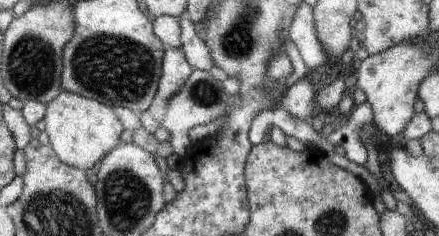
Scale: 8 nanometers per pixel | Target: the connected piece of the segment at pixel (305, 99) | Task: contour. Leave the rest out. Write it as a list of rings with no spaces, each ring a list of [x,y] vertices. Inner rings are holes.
[[[304,79],[289,84],[278,107],[291,113],[297,120],[309,122],[317,110],[316,93],[312,84]]]

